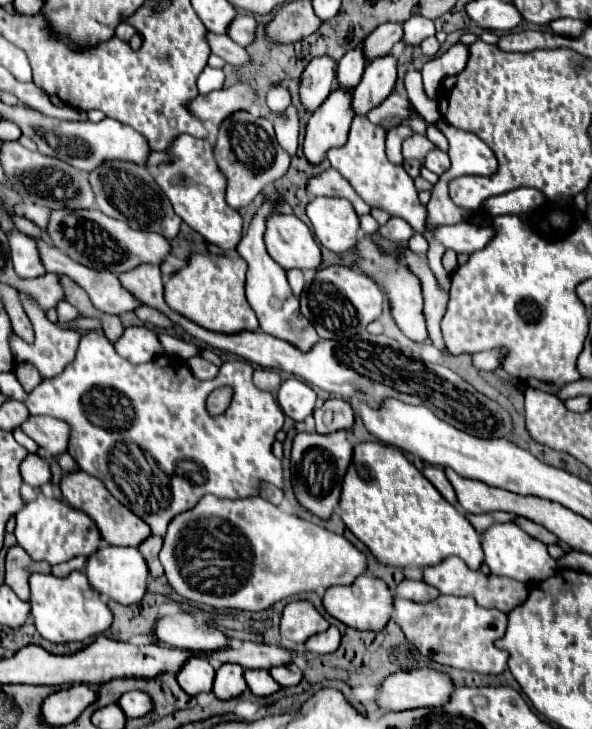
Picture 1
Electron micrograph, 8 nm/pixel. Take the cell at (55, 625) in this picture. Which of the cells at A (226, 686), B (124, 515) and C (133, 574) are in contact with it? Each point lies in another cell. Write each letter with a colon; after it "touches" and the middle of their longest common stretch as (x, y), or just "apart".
A: apart
B: apart
C: touches (91, 584)

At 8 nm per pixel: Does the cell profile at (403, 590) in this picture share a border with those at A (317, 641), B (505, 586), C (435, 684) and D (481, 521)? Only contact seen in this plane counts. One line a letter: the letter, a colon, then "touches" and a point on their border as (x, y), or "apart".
A: apart
B: touches (432, 585)
C: apart
D: apart

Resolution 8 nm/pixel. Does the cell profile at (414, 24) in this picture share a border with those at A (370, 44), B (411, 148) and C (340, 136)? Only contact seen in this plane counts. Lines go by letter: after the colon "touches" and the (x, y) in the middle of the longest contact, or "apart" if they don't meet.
A: touches (402, 32)
B: apart
C: apart

